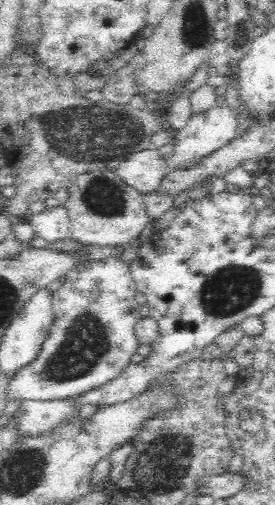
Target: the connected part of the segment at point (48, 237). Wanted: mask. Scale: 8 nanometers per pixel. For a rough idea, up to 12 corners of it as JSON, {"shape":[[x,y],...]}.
{"shape":[[46,207],[27,218],[35,237],[50,244],[70,238],[69,215]]}

